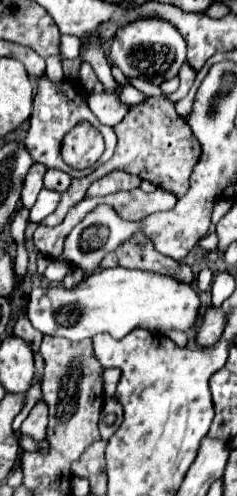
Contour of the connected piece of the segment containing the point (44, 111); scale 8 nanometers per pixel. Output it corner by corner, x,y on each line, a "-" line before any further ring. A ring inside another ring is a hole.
46,74
38,78
38,88
36,88
36,96
34,96
34,108
32,108
32,116
30,116
30,126
28,126
28,134
26,134
26,138
24,138
24,144
26,144
26,148
28,148
28,152
30,152
30,156
32,156
34,162
44,164
46,168
64,170
64,172
68,172
72,178
82,178
82,176
88,176
90,172
94,172
100,164
104,164
104,162
114,154
114,142
116,142
114,130
112,130
110,126
100,124
98,118
92,114
92,110
88,108
88,94
82,90
80,82
74,80
74,84
72,84
70,80
64,78
62,82
56,84
56,82
52,82
-
82,120
88,120
96,130
100,130
100,134
102,134
104,142
106,142
106,150
104,150
102,158
100,158
94,166
90,166
90,168
86,168
86,170
74,170
74,168
70,168
70,166
62,160
62,156
60,156
60,142
62,142
64,134
66,134
70,128
74,128
78,122
82,122

